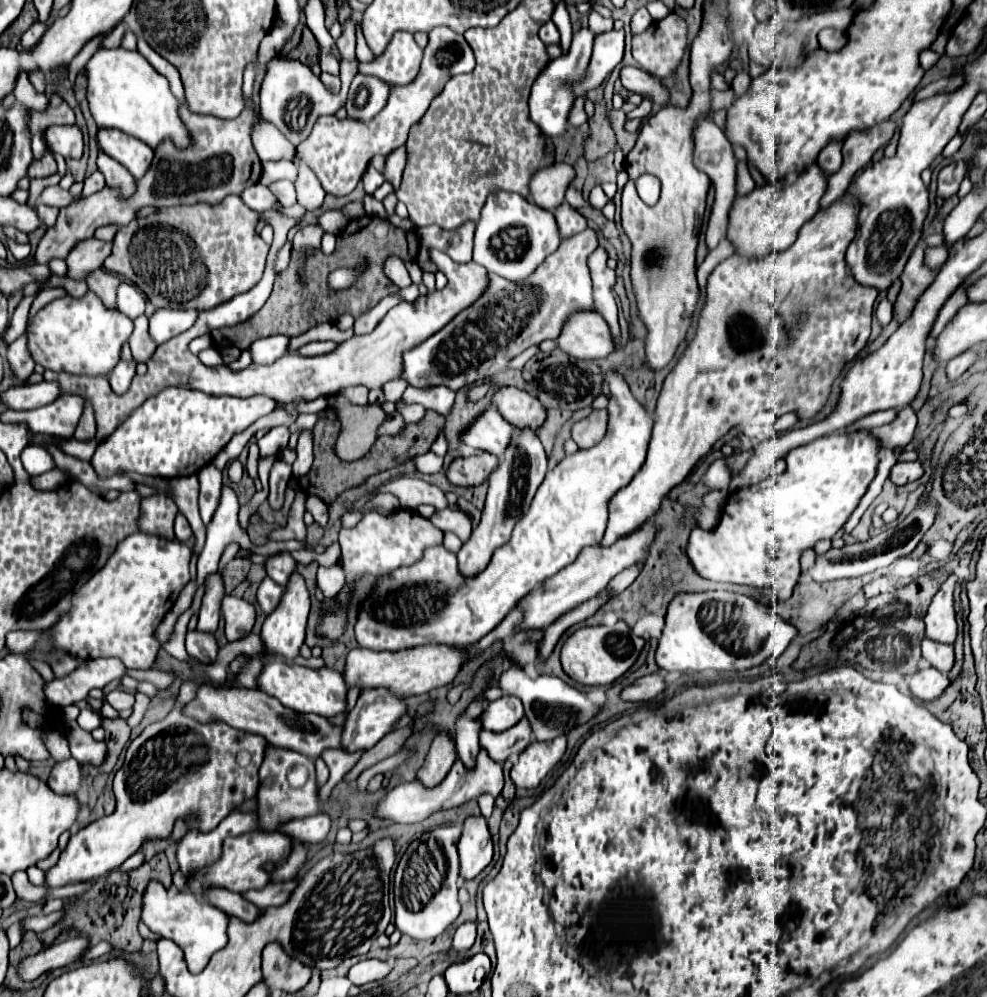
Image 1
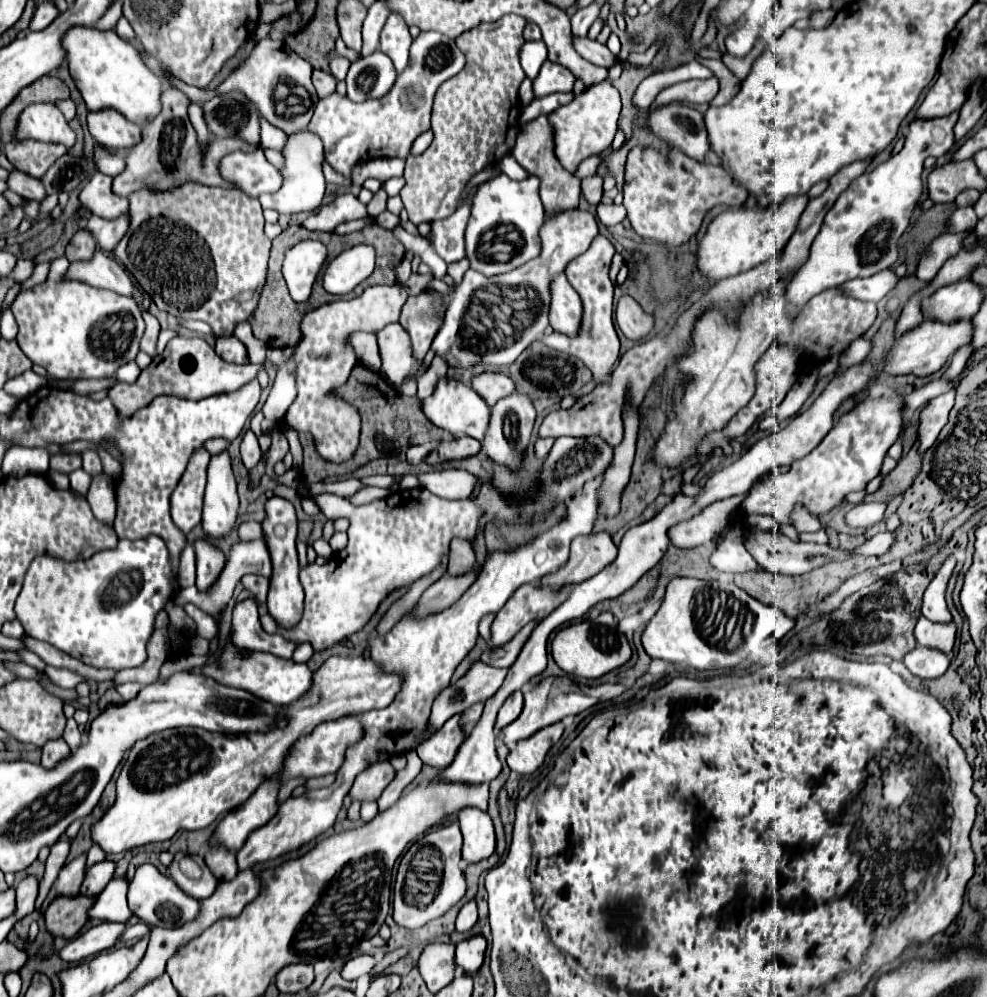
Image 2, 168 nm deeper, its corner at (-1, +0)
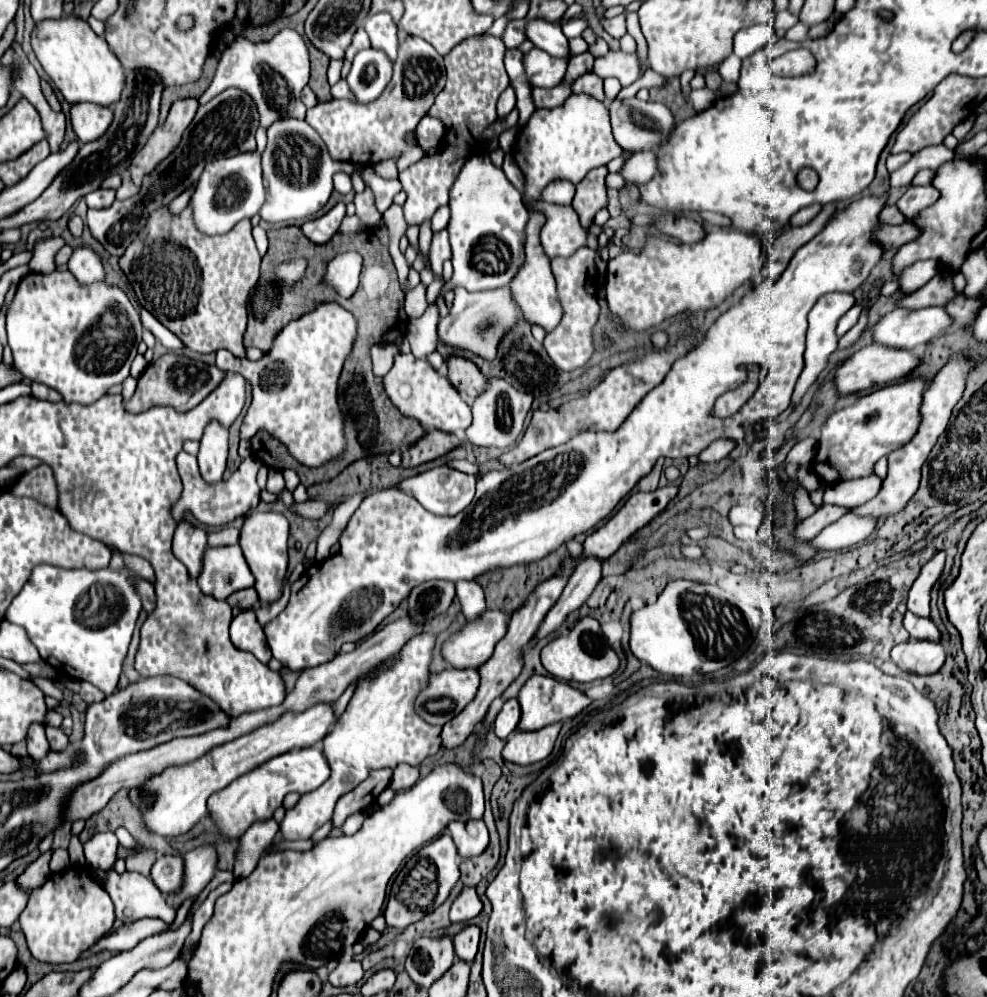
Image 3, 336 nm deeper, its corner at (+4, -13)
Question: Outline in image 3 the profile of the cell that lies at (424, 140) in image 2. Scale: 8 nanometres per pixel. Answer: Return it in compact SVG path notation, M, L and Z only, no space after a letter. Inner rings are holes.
M424 116L416 128L418 146L426 152L442 142L442 122L432 120L432 116Z

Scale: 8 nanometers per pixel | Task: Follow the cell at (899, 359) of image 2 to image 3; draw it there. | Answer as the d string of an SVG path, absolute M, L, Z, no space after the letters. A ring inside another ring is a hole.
M870 344L856 354L852 354L836 372L836 388L842 394L854 394L860 390L878 390L882 386L894 384L900 378L906 378L914 372L914 368L920 364L920 356L912 354L906 348L892 348L884 344Z

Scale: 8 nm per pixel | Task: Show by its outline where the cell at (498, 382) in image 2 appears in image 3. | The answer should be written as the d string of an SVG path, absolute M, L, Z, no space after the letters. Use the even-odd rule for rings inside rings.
M450 358L448 360L448 380L458 392L466 392L472 398L478 398L486 390L486 376L464 358Z

